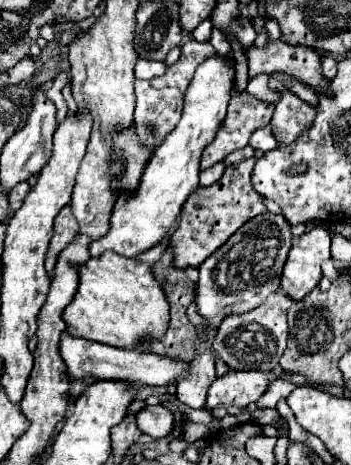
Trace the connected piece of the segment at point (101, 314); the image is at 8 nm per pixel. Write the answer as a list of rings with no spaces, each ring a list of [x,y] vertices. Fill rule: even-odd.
[[[168,240],[152,248],[152,252],[144,252],[136,258],[104,252],[100,260],[88,260],[84,268],[80,268],[76,300],[64,310],[64,320],[68,320],[68,328],[72,328],[70,334],[114,348],[136,348],[138,344],[160,340],[170,326],[170,306],[152,268],[166,248]]]

